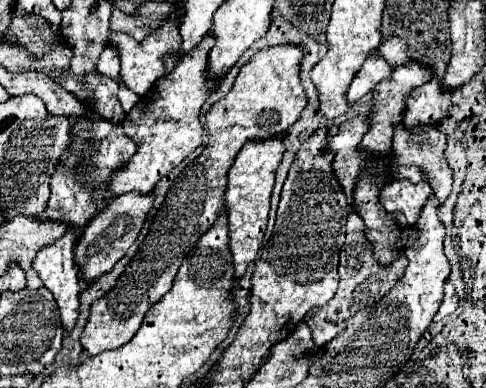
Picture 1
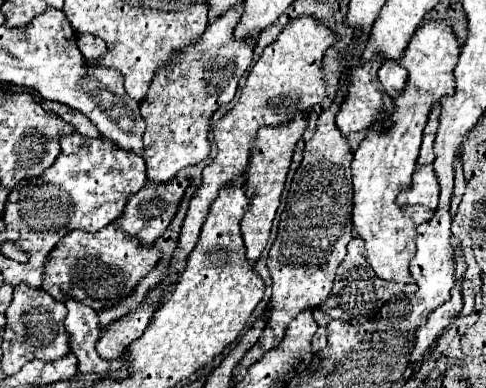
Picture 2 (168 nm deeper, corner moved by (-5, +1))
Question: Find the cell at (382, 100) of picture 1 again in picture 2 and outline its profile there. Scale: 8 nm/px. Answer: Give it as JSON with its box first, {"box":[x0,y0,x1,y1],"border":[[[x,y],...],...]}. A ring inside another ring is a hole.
{"box":[352,20,460,284],"border":[[[430,20],[424,22],[416,34],[412,36],[404,56],[398,60],[402,68],[406,68],[410,72],[408,82],[404,92],[394,98],[396,110],[390,116],[394,120],[392,128],[388,130],[380,130],[380,128],[370,128],[366,138],[362,140],[360,148],[354,152],[354,160],[352,160],[352,182],[354,182],[354,212],[352,212],[352,226],[356,236],[360,236],[366,244],[366,260],[372,266],[372,270],[376,272],[378,278],[382,280],[392,280],[392,282],[402,282],[402,284],[412,284],[412,276],[408,270],[408,262],[414,254],[414,238],[416,238],[416,228],[422,222],[428,222],[432,218],[432,210],[426,210],[422,206],[398,206],[396,204],[396,196],[407,190],[411,186],[412,175],[416,170],[416,158],[418,158],[418,150],[420,150],[420,142],[422,142],[422,130],[428,122],[428,114],[434,108],[436,102],[440,102],[440,98],[454,94],[456,86],[454,86],[454,66],[460,58],[460,44],[456,40],[456,34],[452,30],[452,24],[448,20]]]}

